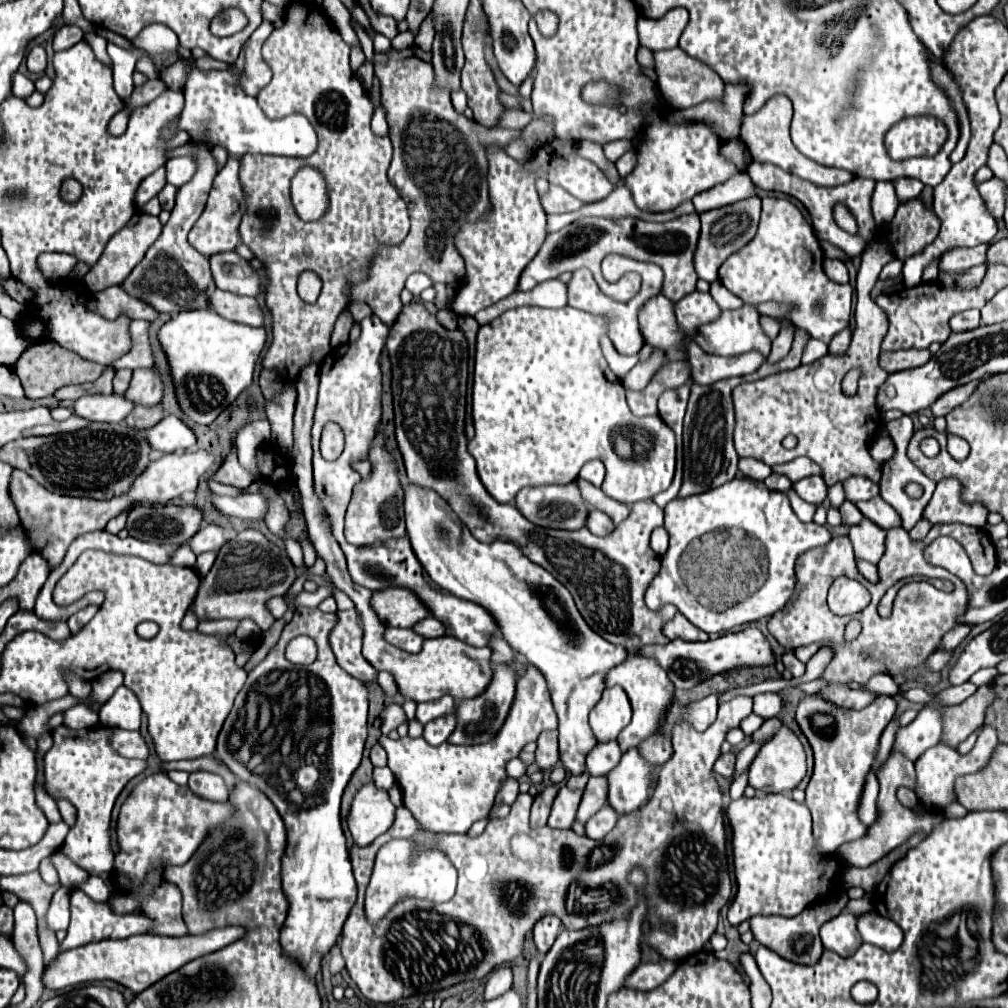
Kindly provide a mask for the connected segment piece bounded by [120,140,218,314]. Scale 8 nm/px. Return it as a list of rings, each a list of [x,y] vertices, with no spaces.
[[[192,140],[190,144],[179,146],[172,150],[165,150],[167,159],[194,152],[198,158],[198,172],[194,174],[194,178],[184,184],[182,188],[178,188],[178,196],[176,196],[176,206],[170,214],[170,220],[164,224],[162,234],[158,236],[158,240],[148,248],[144,260],[130,272],[130,276],[120,284],[126,294],[144,300],[146,304],[150,304],[154,310],[158,312],[166,312],[166,314],[176,314],[182,310],[194,310],[194,308],[208,308],[206,302],[206,290],[212,284],[212,274],[210,274],[210,264],[208,258],[198,254],[190,244],[188,244],[188,232],[194,226],[194,222],[200,218],[208,192],[212,188],[212,180],[218,174],[214,158],[212,158],[212,146],[208,142],[198,142]]]

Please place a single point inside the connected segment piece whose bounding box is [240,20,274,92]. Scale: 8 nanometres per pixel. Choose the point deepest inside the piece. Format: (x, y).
(255, 72)

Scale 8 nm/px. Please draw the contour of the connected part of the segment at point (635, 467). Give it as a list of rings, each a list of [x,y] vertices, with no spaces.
[[[570,306],[560,310],[514,308],[478,330],[472,388],[476,434],[468,442],[468,452],[476,460],[478,476],[488,494],[498,502],[512,504],[524,486],[574,482],[580,466],[592,458],[602,460],[606,466],[604,494],[628,506],[654,498],[672,484],[676,466],[674,432],[654,416],[636,418],[630,412],[622,396],[622,384],[600,352],[600,332],[606,332],[600,318]]]

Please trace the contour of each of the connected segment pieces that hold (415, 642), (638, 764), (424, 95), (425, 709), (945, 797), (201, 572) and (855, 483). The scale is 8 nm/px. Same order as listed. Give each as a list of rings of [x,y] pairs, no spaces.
[[[386,628],[384,640],[392,646],[398,646],[404,652],[414,652],[414,654],[422,650],[422,642],[424,642],[424,638],[410,628]]]
[[[636,748],[622,754],[620,764],[606,774],[608,780],[608,804],[616,814],[630,814],[646,804],[654,786],[658,766],[646,762]]]
[[[410,46],[406,50],[390,48],[386,54],[374,52],[374,74],[380,80],[382,90],[382,108],[386,110],[386,120],[390,126],[390,140],[394,146],[394,158],[388,168],[388,180],[394,188],[398,188],[398,194],[408,204],[408,214],[412,220],[410,232],[406,240],[398,246],[384,246],[378,256],[372,260],[370,266],[370,278],[352,290],[352,300],[366,302],[372,312],[386,322],[388,326],[396,320],[398,310],[402,308],[400,302],[400,290],[404,288],[404,282],[414,272],[424,272],[432,282],[444,282],[452,284],[462,278],[464,262],[462,256],[454,250],[454,234],[456,230],[466,222],[476,222],[482,218],[482,214],[488,210],[488,186],[486,186],[486,146],[498,144],[504,148],[510,138],[522,138],[530,146],[530,150],[536,150],[542,142],[548,142],[552,138],[552,124],[550,118],[532,120],[524,130],[502,130],[502,128],[484,128],[478,126],[474,120],[468,120],[462,114],[456,114],[450,94],[446,90],[434,88],[434,68],[430,62],[430,52],[424,52],[420,46]]]
[[[438,698],[438,700],[432,700],[432,702],[422,702],[418,704],[418,710],[416,710],[416,718],[426,724],[434,718],[440,718],[440,716],[446,716],[446,714],[452,714],[456,708],[456,700],[454,698]]]
[[[984,726],[976,746],[972,748],[972,752],[968,754],[958,754],[956,750],[948,748],[946,744],[936,744],[930,750],[926,750],[918,760],[916,760],[916,774],[918,774],[918,788],[916,794],[922,802],[952,802],[954,800],[954,778],[962,776],[962,774],[970,774],[970,772],[978,772],[986,766],[986,762],[990,760],[990,754],[994,752],[998,744],[996,738],[996,730],[990,726]]]
[[[214,552],[200,554],[200,556],[198,556],[198,560],[196,560],[196,566],[194,566],[196,574],[198,574],[198,576],[206,576],[206,574],[208,574],[208,570],[212,568],[214,560],[216,560],[216,554],[214,554]]]
[[[850,476],[842,484],[844,484],[846,500],[850,500],[854,504],[860,502],[860,500],[870,500],[870,498],[874,498],[874,496],[880,494],[878,484],[870,482],[868,478],[862,478],[862,476]]]

